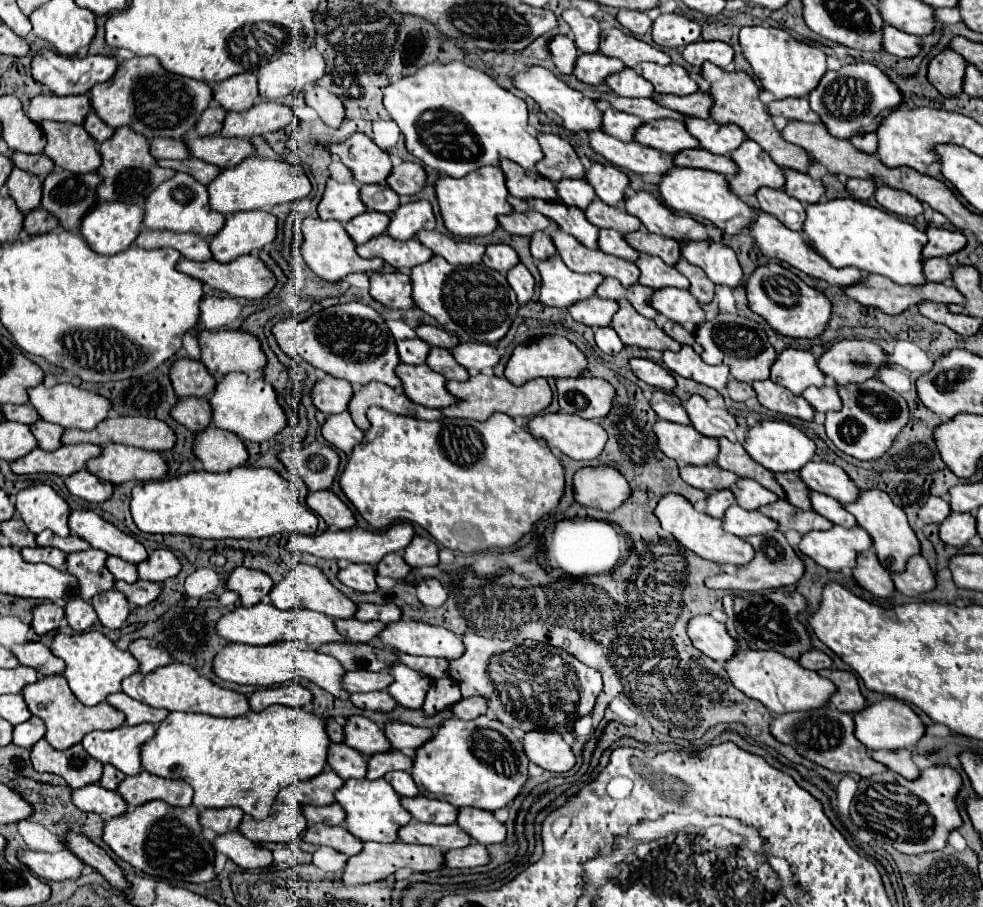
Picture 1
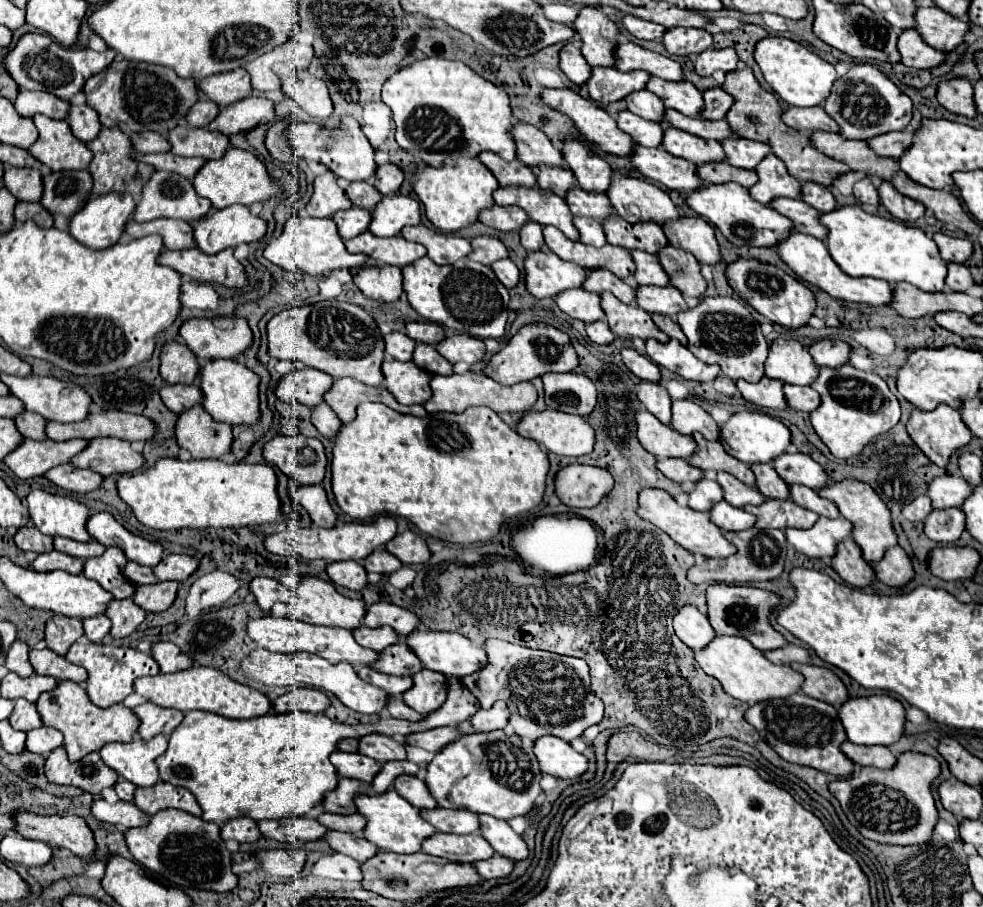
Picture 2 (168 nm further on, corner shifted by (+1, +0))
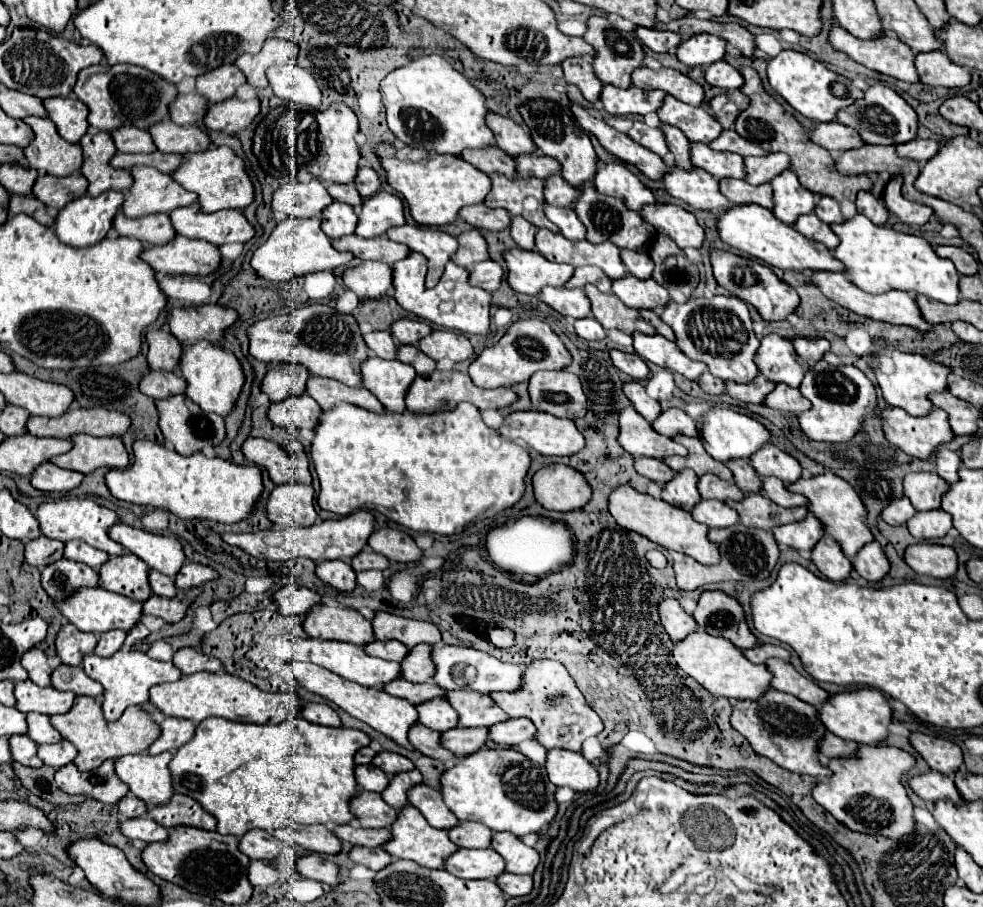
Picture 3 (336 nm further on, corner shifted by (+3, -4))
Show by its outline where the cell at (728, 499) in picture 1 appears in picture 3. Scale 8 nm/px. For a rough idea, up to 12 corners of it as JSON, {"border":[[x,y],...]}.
{"border":[[687,468],[663,484],[661,498],[691,510],[701,500],[697,474]]}

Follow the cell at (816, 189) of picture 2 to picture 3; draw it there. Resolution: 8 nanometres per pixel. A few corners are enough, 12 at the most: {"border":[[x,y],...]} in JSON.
{"border":[[821,196],[815,214],[825,224],[845,222],[839,204]]}

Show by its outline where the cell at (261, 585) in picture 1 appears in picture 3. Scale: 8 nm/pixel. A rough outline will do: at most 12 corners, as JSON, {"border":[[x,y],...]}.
{"border":[[289,584],[273,594],[281,614],[301,618],[321,604],[317,592]]}

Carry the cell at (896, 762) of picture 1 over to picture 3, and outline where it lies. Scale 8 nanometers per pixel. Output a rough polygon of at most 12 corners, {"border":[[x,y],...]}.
{"border":[[831,732],[817,742],[823,758],[853,756],[855,742],[841,740]]}

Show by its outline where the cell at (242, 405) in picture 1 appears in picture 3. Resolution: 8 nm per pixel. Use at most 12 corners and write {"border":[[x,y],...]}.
{"border":[[207,340],[187,346],[185,396],[227,416],[243,388],[233,352]]}

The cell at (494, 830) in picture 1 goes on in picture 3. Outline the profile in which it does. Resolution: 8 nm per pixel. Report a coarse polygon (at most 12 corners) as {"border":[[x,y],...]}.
{"border":[[493,834],[507,872],[533,874],[537,850],[513,834]]}

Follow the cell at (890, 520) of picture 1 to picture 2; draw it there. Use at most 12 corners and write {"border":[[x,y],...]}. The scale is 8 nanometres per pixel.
{"border":[[859,480],[819,490],[875,566],[897,546],[891,510]]}

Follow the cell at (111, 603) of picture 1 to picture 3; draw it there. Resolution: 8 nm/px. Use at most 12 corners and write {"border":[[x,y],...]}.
{"border":[[143,624],[127,632],[125,650],[133,648],[149,636]]}

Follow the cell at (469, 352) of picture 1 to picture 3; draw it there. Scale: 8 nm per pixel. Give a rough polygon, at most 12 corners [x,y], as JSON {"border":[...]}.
{"border":[[437,328],[417,346],[433,360],[473,356],[467,336]]}

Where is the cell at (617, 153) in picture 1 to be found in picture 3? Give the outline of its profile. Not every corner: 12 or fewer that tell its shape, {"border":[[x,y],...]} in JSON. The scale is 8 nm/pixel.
{"border":[[673,166],[663,184],[697,210],[723,214],[731,202],[701,168]]}

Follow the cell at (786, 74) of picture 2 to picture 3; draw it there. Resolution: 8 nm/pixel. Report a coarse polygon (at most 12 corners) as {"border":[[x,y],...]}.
{"border":[[795,50],[767,74],[797,112],[835,122],[863,98],[853,80]]}

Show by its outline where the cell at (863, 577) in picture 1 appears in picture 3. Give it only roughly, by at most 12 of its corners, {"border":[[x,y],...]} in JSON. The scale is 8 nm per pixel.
{"border":[[823,536],[811,562],[835,582],[849,578],[851,562],[833,538]]}

